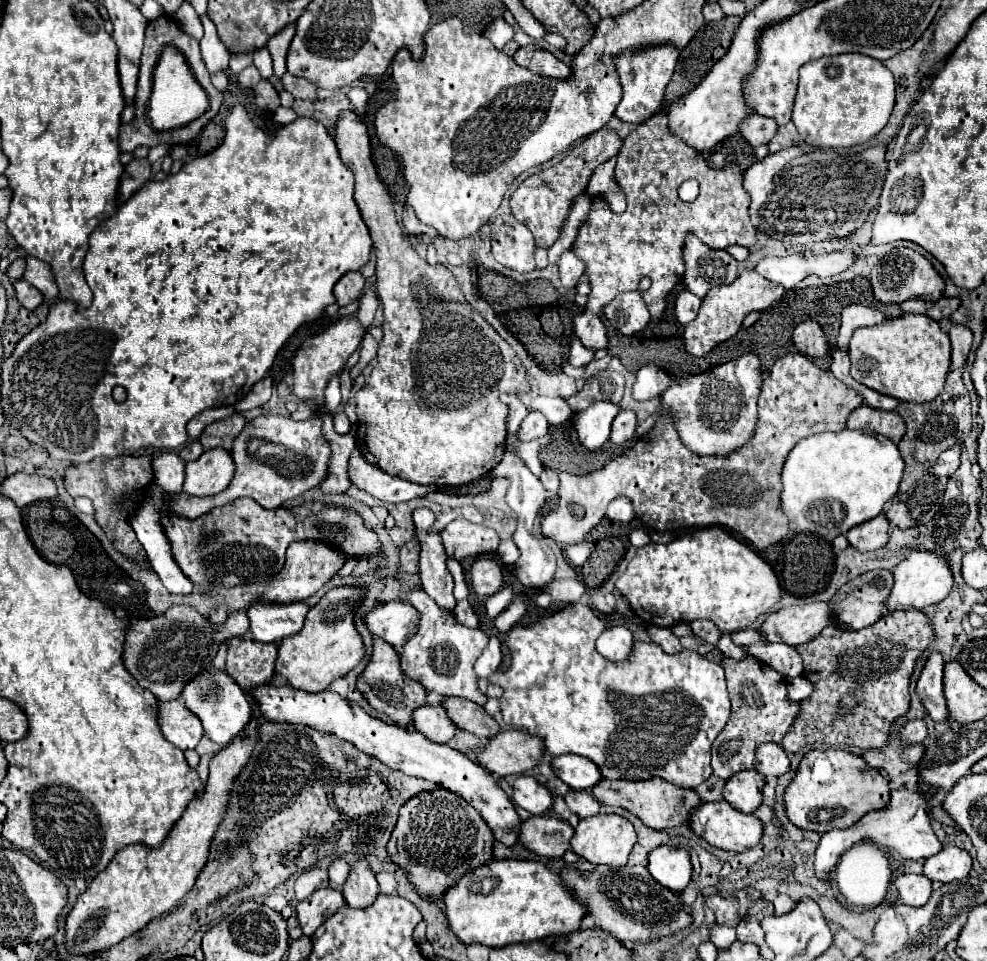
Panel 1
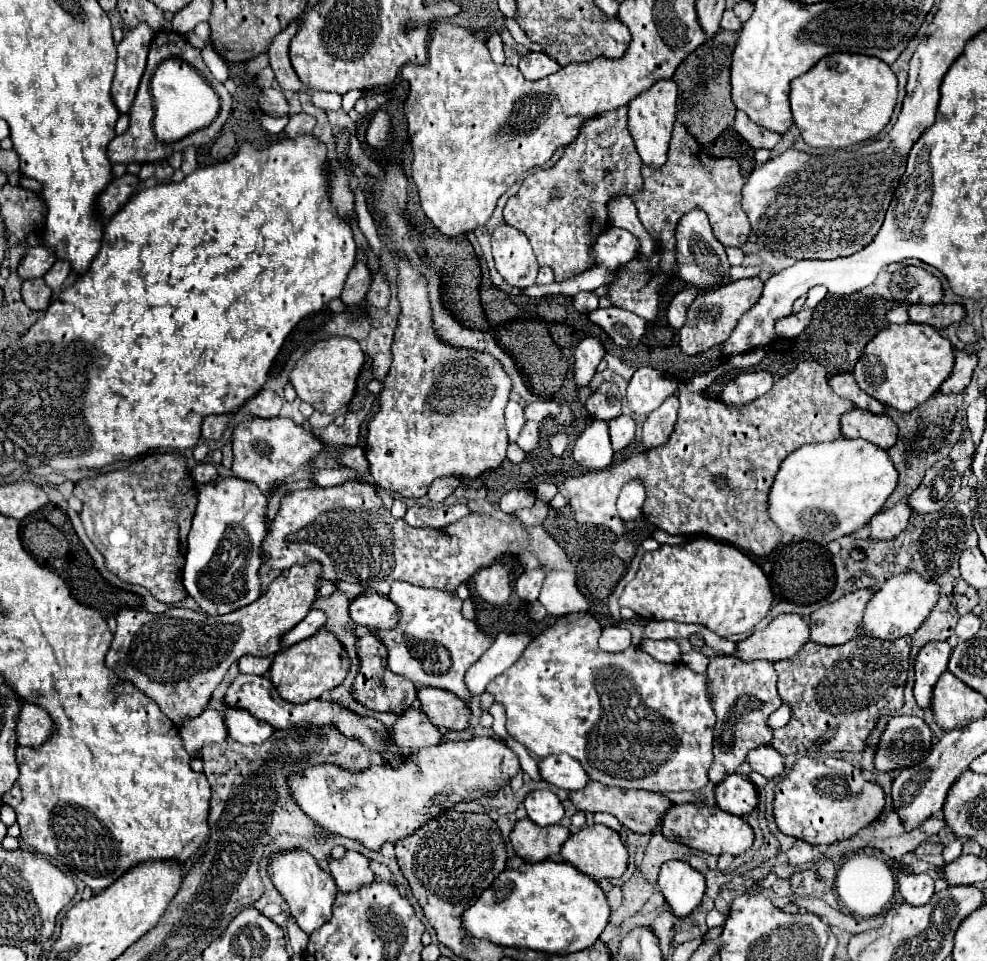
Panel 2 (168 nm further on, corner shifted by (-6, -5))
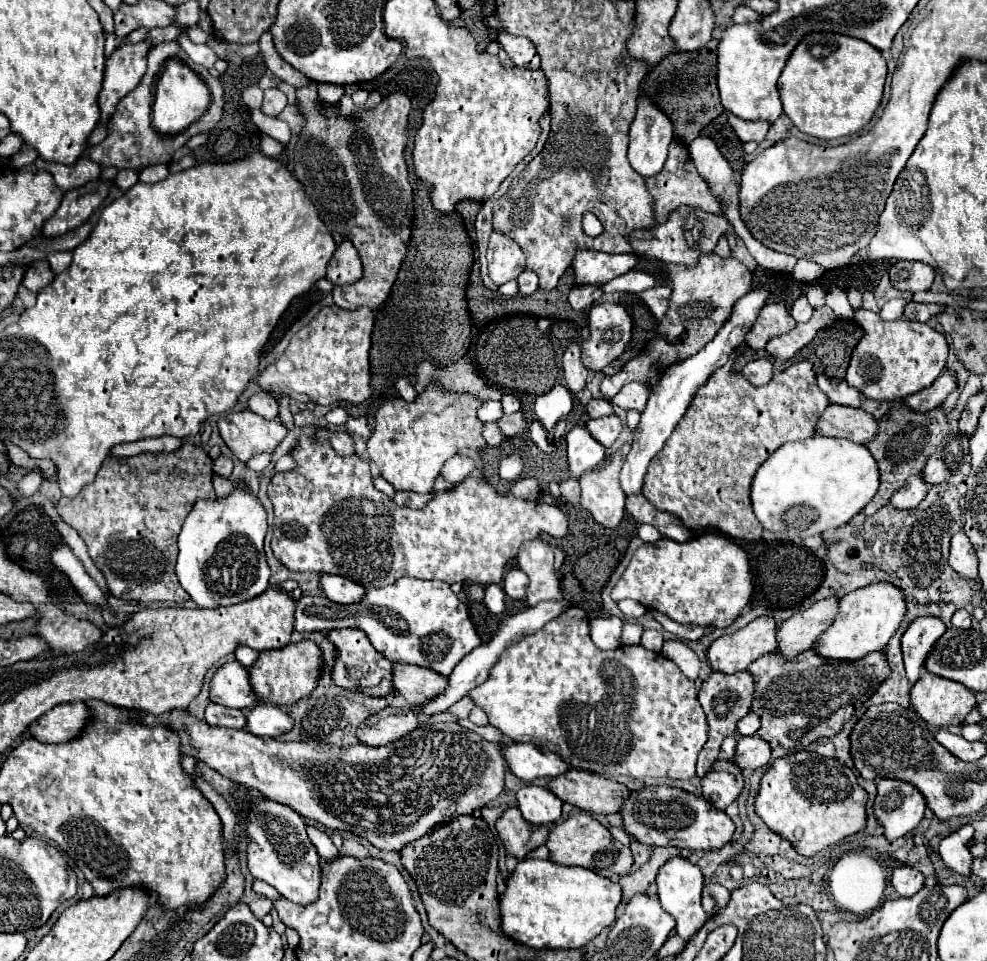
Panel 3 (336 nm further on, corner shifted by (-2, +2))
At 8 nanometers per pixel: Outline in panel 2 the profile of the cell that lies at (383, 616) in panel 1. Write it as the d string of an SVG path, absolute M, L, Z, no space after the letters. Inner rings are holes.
M364 591L350 601L350 617L356 625L372 629L392 629L398 621L398 609L386 597Z

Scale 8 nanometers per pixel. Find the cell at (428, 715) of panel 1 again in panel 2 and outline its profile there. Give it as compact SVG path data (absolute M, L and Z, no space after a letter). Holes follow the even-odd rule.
M416 703L398 717L388 737L388 741L398 745L402 751L432 747L438 745L440 739L442 733L428 721L428 717L422 713L422 709L418 709Z

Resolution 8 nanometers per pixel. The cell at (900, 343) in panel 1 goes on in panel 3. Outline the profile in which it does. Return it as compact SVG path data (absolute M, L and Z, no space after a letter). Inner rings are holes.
M858 308L854 312L854 320L858 320L858 324L864 328L864 336L852 354L846 382L858 388L866 398L886 402L904 400L906 396L930 386L934 378L938 378L938 374L944 370L948 358L948 342L946 336L932 326L904 318L884 322L876 312L866 308Z

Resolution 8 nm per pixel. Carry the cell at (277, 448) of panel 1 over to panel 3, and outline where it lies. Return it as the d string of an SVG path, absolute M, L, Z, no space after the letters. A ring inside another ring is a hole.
M252 410L220 418L218 428L220 436L240 462L250 460L256 454L274 452L288 434L288 428L278 416L272 420L264 420Z

